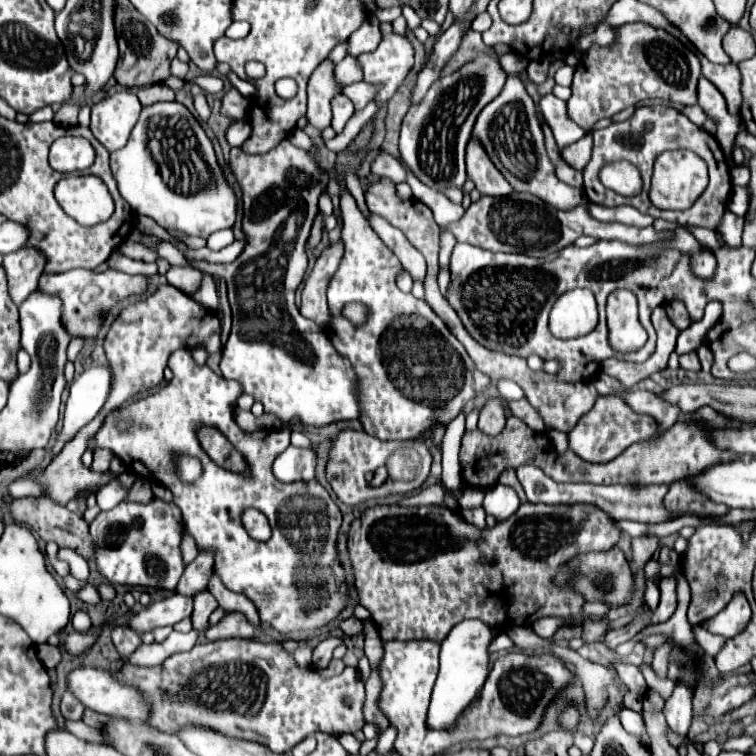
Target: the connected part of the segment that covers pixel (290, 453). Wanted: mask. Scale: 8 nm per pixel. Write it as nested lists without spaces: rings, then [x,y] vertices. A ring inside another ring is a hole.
[[[288,446],[274,460],[274,476],[284,484],[310,482],[316,478],[316,464],[318,464],[318,456],[314,450]]]

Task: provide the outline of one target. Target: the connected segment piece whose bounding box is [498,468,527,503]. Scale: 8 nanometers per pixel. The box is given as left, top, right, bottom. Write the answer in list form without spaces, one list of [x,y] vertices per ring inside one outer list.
[[[514,468],[504,470],[502,476],[499,477],[498,482],[500,484],[506,484],[506,486],[512,486],[512,488],[516,490],[516,494],[518,494],[521,503],[527,502],[527,498],[524,496],[524,490],[522,490],[518,478],[516,478],[516,471]]]

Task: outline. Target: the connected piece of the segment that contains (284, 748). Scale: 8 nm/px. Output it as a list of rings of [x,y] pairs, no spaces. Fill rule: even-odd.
[[[222,638],[214,642],[198,642],[190,652],[180,652],[170,656],[158,666],[136,666],[124,664],[118,678],[136,686],[150,696],[154,716],[150,724],[166,730],[166,726],[178,726],[186,722],[214,726],[230,736],[256,740],[266,744],[274,752],[288,752],[306,736],[316,732],[344,734],[354,732],[364,726],[364,682],[356,668],[346,668],[340,676],[324,678],[314,666],[302,668],[296,664],[292,654],[280,642],[258,642],[244,638]],[[342,696],[350,698],[350,706],[342,704]]]

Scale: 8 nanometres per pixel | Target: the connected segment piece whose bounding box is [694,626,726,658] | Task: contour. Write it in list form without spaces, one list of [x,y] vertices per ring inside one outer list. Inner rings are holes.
[[[694,626],[694,632],[696,632],[696,642],[704,648],[704,654],[714,658],[726,644],[726,638],[724,636],[714,636],[710,632],[706,632],[704,628],[700,626]]]

